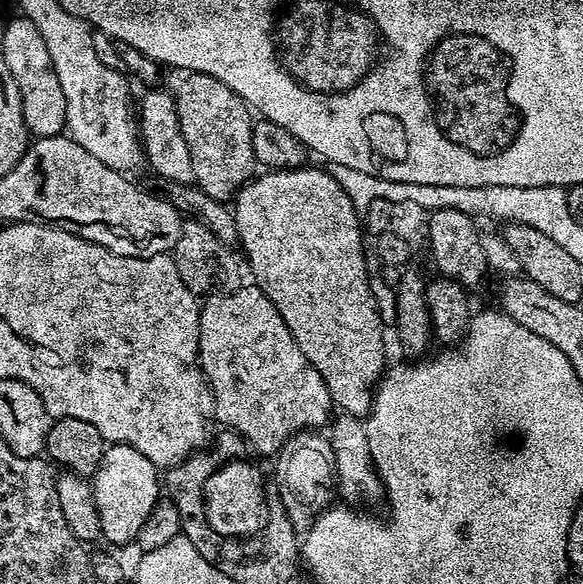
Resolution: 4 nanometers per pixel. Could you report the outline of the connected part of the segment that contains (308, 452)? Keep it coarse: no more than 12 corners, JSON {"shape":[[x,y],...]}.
{"shape":[[319,431],[276,455],[272,478],[305,533],[332,503],[335,456]]}

